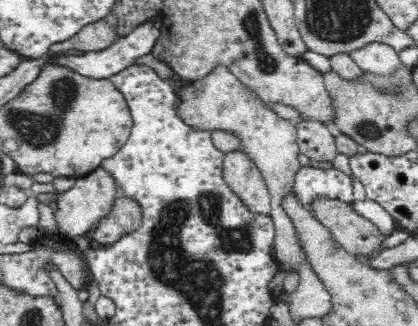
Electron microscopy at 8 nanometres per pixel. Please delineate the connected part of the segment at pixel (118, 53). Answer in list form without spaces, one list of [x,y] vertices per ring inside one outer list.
[[[160,19],[138,26],[126,38],[114,41],[109,48],[91,51],[83,56],[56,58],[60,63],[71,65],[75,71],[95,79],[108,79],[113,74],[132,64],[132,60],[144,54],[150,54],[160,36]]]

